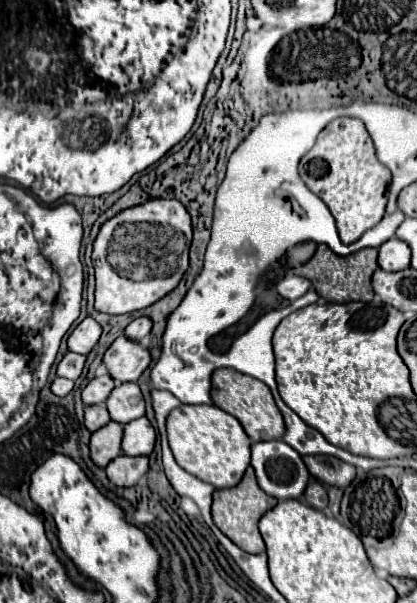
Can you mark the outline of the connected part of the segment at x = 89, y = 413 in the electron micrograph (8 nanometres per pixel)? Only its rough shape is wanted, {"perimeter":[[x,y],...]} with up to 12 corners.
{"perimeter":[[104,405],[84,409],[84,425],[90,433],[108,421]]}

